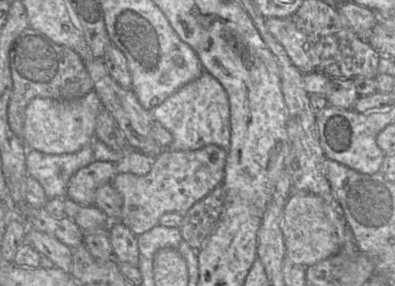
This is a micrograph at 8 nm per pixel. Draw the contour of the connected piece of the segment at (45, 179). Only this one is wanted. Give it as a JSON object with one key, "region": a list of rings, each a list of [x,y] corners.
{"region":[[[92,144],[76,153],[60,155],[46,154],[28,148],[26,171],[27,175],[41,184],[48,199],[66,198],[70,177],[94,161]]]}

